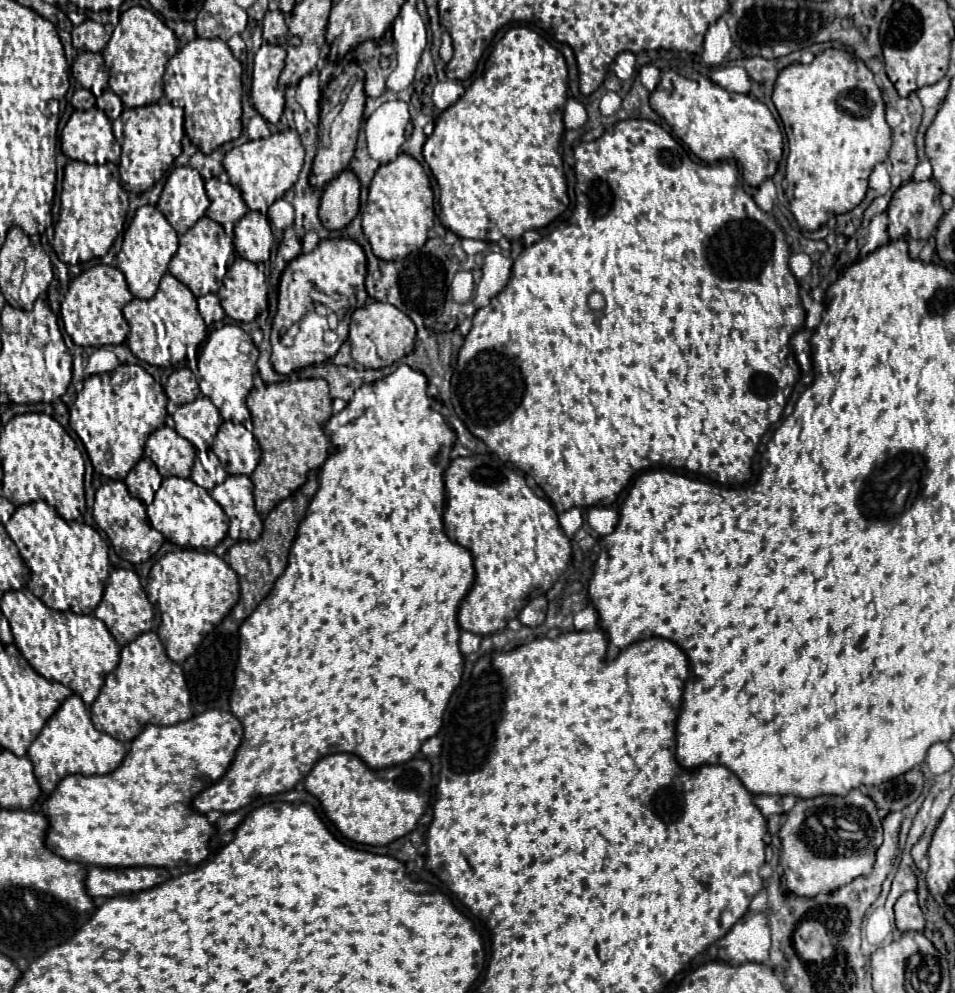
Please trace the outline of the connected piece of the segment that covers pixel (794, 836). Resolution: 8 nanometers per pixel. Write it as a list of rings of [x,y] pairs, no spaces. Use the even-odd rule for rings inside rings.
[[[855,788],[847,796],[797,800],[797,804],[785,814],[779,838],[779,864],[787,888],[797,896],[813,898],[821,892],[837,890],[857,876],[869,874],[875,864],[875,852],[883,842],[883,828],[875,802]]]

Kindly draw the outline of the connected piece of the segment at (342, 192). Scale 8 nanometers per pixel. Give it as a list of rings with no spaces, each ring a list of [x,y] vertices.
[[[349,168],[325,184],[319,218],[327,230],[341,230],[357,216],[359,188],[361,184],[357,176],[349,172]]]

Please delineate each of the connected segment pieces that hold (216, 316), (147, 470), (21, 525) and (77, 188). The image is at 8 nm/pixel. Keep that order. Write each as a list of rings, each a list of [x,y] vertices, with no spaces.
[[[205,294],[205,296],[199,298],[199,312],[201,312],[207,326],[221,322],[225,318],[225,312],[223,312],[219,298],[215,294]]]
[[[141,458],[137,466],[127,474],[125,484],[135,498],[139,498],[143,504],[151,504],[157,488],[161,486],[161,474],[149,458]]]
[[[45,500],[19,506],[5,528],[33,572],[31,590],[47,606],[55,610],[71,610],[75,614],[93,614],[103,598],[105,580],[111,570],[107,556],[109,546],[95,528],[75,520],[63,520],[49,504],[45,504]]]
[[[71,160],[65,166],[61,190],[61,214],[54,225],[53,250],[65,264],[79,264],[105,256],[117,234],[123,232],[129,210],[127,192],[121,188],[119,168],[109,164],[85,164]]]

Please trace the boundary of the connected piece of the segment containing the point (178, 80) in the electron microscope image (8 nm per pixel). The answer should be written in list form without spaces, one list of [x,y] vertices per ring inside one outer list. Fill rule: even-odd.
[[[205,38],[187,42],[165,68],[164,97],[185,110],[185,134],[203,154],[241,136],[242,72],[241,62],[223,40]]]

